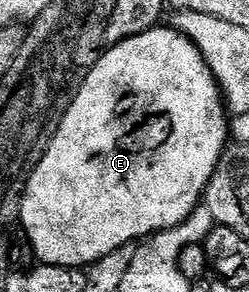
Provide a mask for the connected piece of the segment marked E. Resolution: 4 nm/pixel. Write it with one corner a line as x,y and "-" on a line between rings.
160,25
149,28
137,37
129,37
125,41
108,46
93,65
87,80
79,87
69,109
63,112
63,119
59,122
59,128
55,130
55,136
49,141
47,151
41,157
37,169
27,180
21,208
21,227
23,223
24,229
27,230
27,239
35,250
36,260
39,263
83,269
113,253
114,250
121,249
122,246
146,240
159,231
167,231
170,227
176,227
178,223
184,223
206,196
209,181
228,146
229,112
225,106
223,92
219,90
215,74
203,60
203,54
197,49
197,45
193,45
191,39
186,39
174,26

